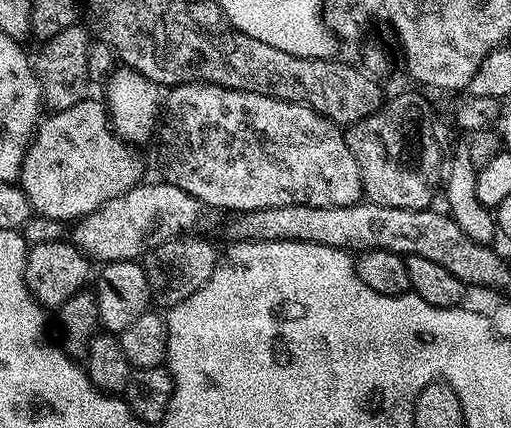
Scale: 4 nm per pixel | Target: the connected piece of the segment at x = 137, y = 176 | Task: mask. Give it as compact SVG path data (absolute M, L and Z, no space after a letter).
M86 97L71 105L71 109L53 111L50 119L45 117L40 120L19 176L21 191L38 216L76 221L82 215L99 209L99 205L111 201L111 197L119 197L142 182L141 159L133 152L136 150L113 130L113 125L109 122L109 108L100 98L93 98Z

